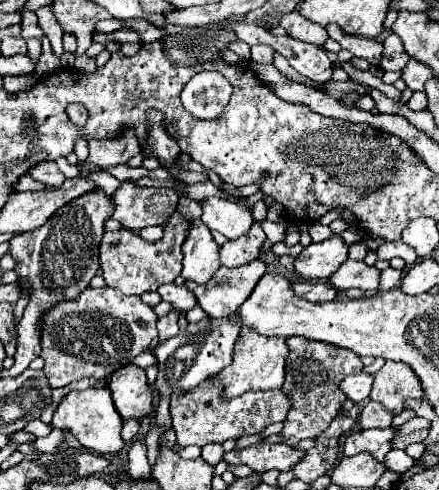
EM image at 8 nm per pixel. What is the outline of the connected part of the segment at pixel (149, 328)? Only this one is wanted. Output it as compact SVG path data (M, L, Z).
M85 288L73 300L61 300L53 304L41 316L41 358L45 362L43 372L49 388L63 388L83 378L109 378L119 368L131 364L141 352L145 352L157 338L157 314L139 296L127 296L115 288Z

